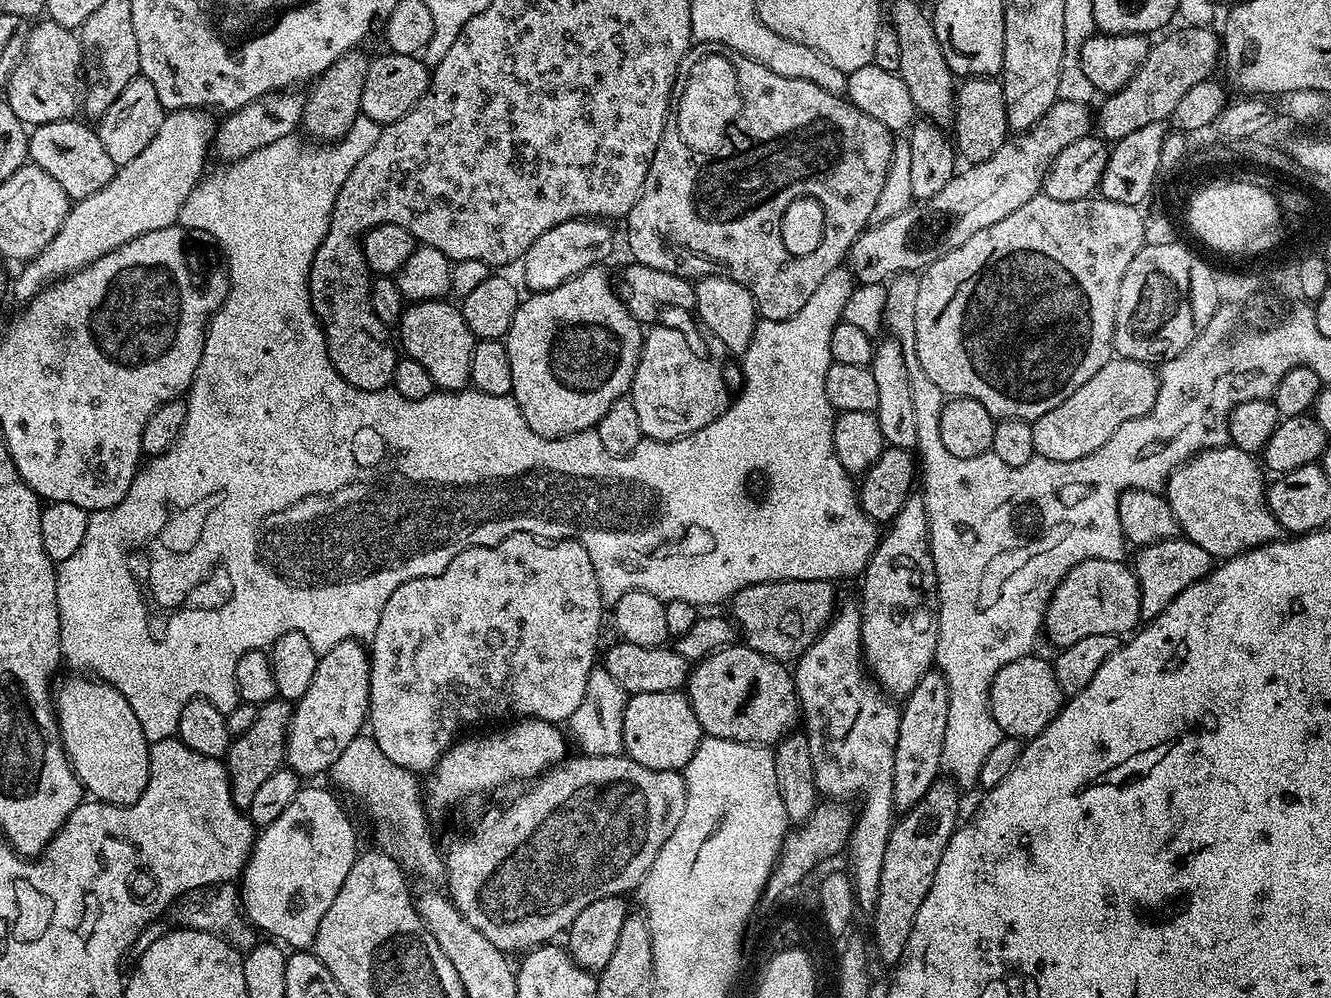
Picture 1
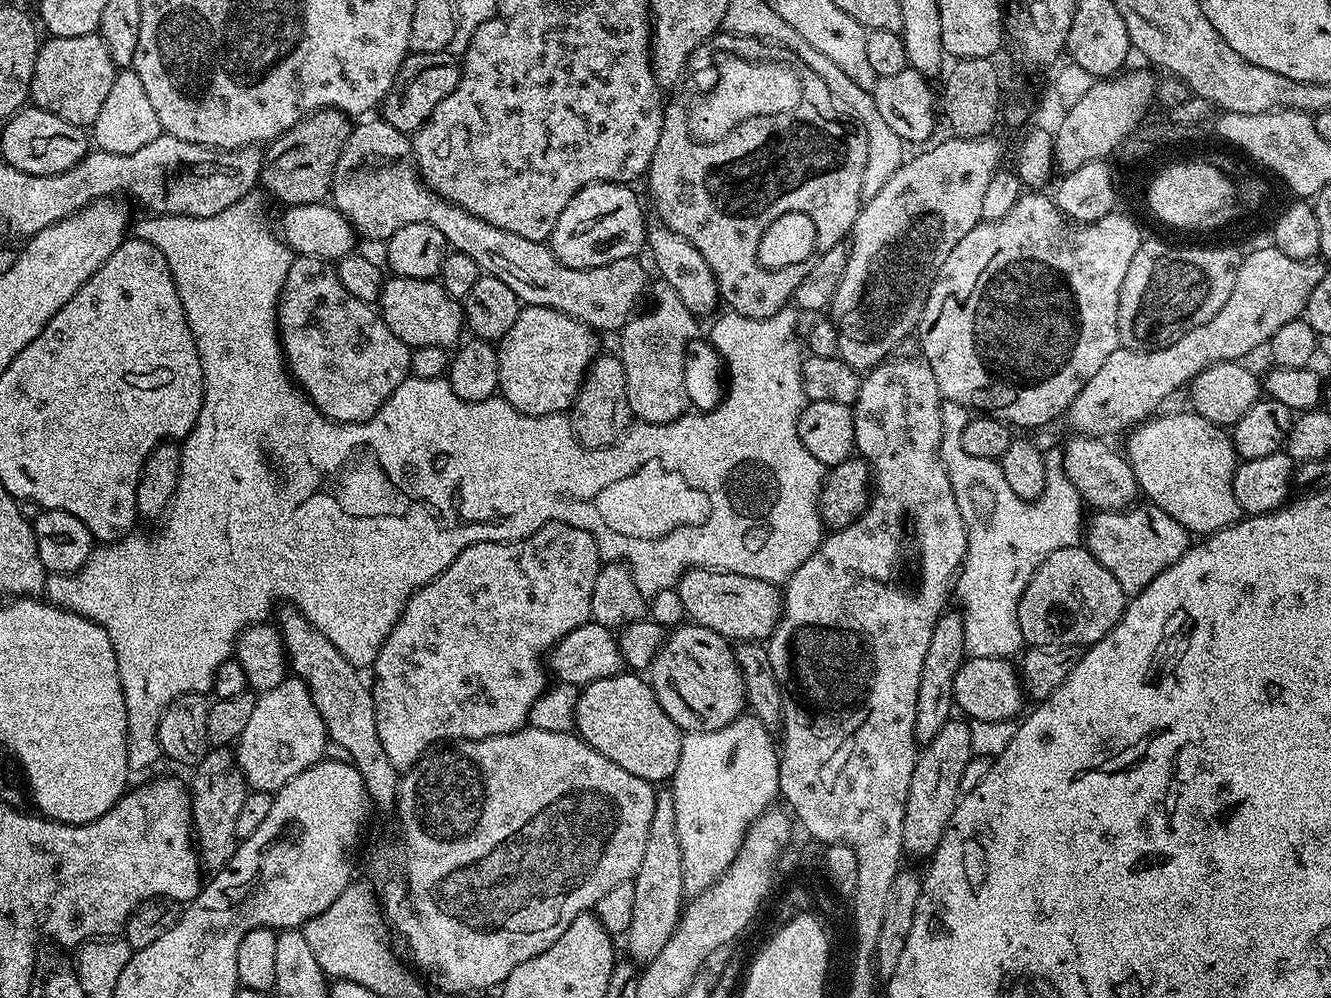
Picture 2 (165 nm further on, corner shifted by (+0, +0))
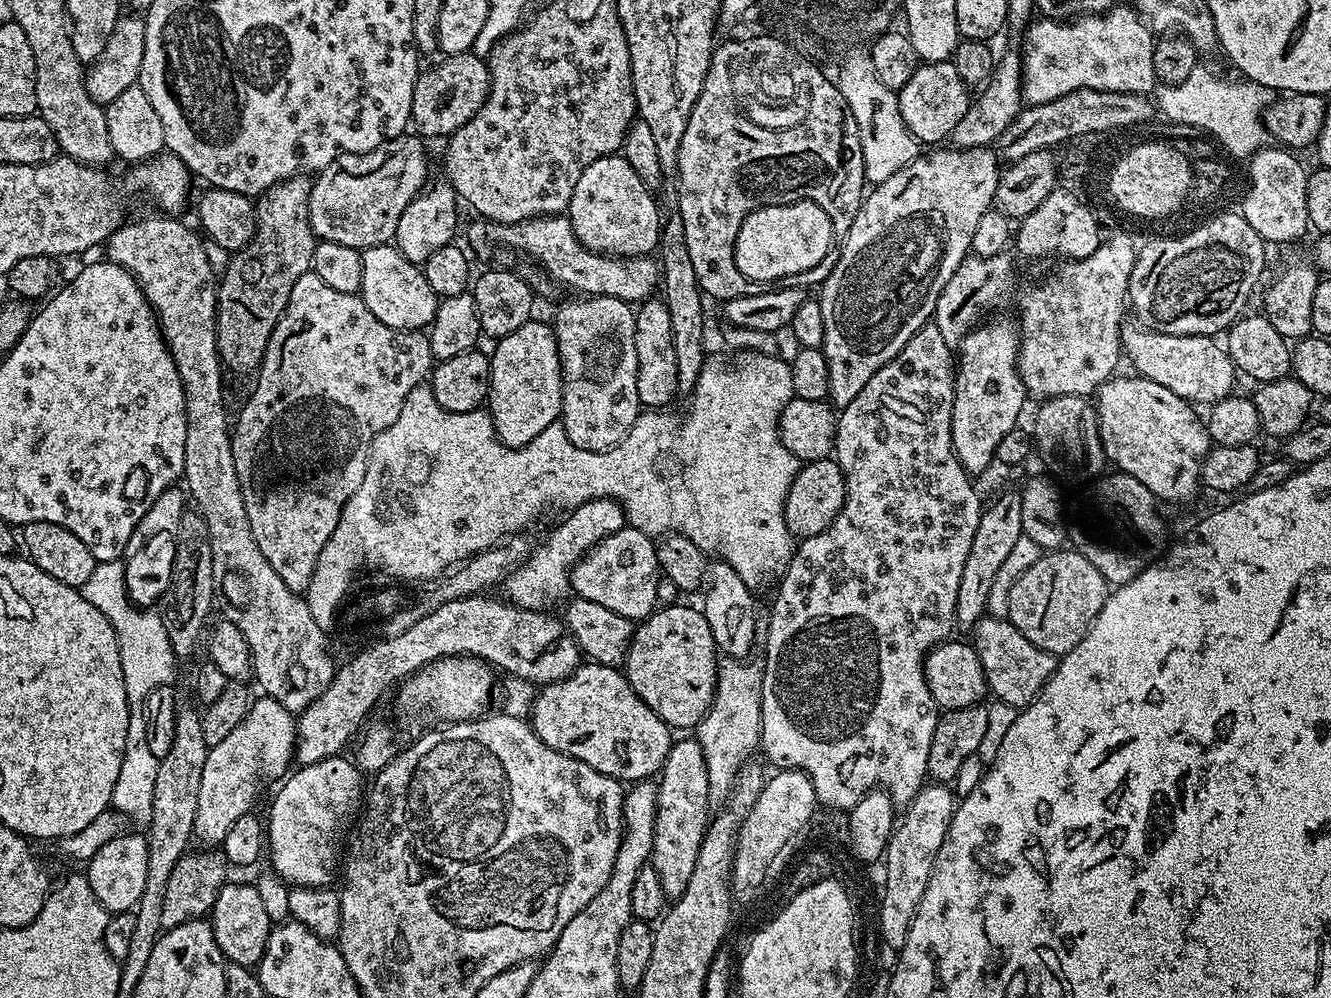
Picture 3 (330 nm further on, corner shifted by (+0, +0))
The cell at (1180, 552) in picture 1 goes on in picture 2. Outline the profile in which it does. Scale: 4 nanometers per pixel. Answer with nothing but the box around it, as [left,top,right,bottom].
[1083,502,1190,598]

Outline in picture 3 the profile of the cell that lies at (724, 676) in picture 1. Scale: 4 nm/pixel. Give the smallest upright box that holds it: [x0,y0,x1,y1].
[622,602,718,729]

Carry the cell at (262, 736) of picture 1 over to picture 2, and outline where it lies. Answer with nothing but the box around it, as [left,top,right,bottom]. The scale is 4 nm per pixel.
[190,747,250,870]

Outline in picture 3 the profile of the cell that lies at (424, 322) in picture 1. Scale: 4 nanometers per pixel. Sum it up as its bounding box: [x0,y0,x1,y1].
[358,242,441,332]

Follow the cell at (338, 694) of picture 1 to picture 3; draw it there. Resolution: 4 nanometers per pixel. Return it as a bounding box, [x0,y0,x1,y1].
[192,695,297,845]

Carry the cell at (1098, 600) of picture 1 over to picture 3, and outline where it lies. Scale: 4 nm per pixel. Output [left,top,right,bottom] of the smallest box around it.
[1006,550,1109,658]

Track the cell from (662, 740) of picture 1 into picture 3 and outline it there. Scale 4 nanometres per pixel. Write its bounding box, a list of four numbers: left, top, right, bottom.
[530,662,674,782]

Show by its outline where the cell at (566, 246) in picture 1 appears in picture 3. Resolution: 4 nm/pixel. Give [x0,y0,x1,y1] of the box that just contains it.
[566,155,662,256]

